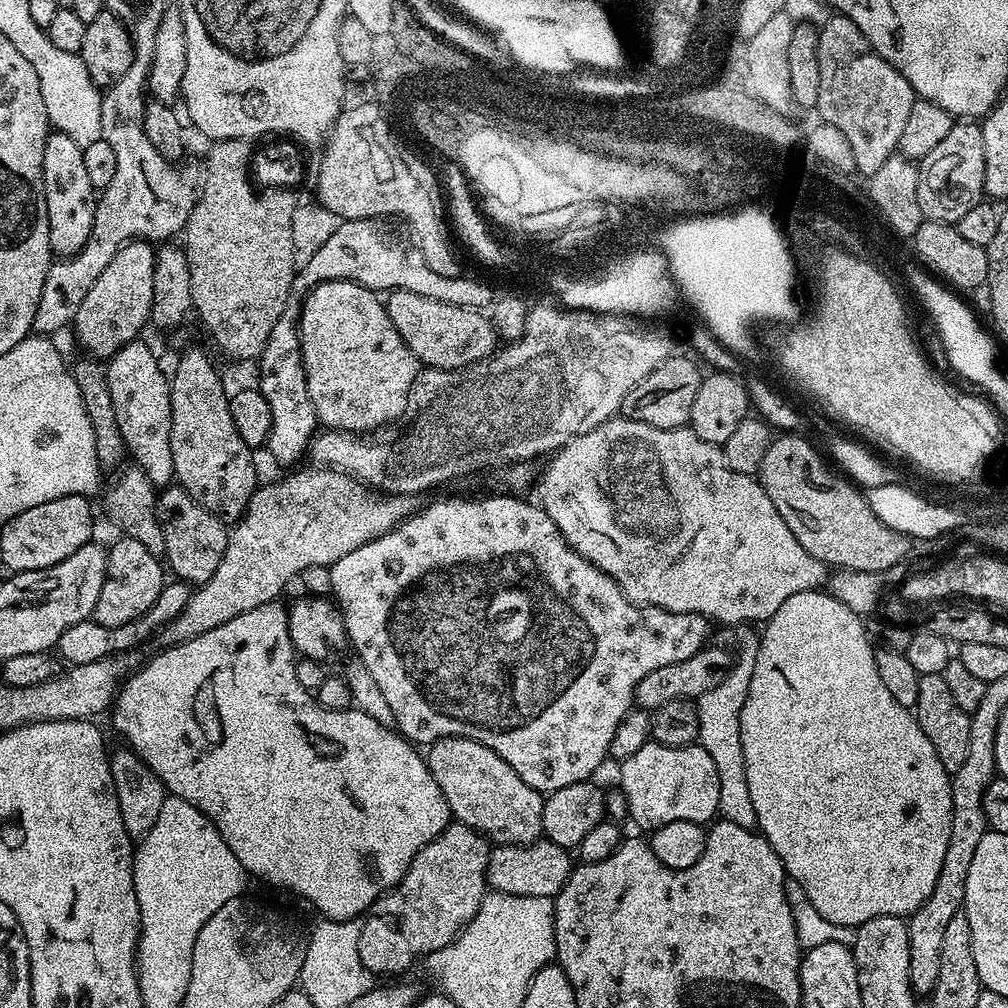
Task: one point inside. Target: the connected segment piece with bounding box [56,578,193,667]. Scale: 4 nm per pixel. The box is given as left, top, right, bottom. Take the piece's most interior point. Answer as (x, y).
(88, 641)

